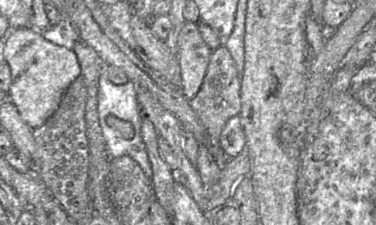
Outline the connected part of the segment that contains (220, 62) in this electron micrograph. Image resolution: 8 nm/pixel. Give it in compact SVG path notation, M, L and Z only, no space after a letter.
M224 46L212 50L200 89L189 102L207 132L210 146L219 146L222 129L230 118L239 116L241 109L240 77L234 60Z

